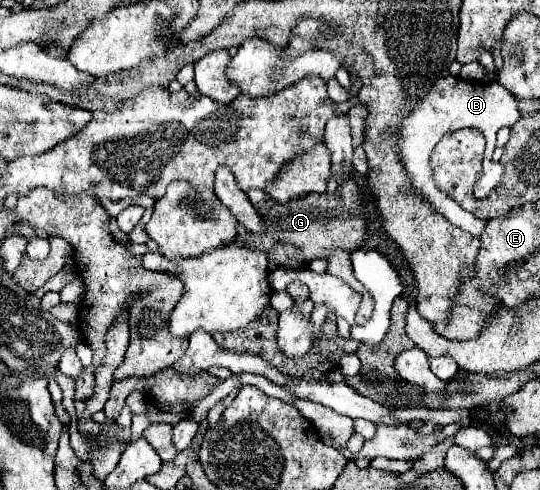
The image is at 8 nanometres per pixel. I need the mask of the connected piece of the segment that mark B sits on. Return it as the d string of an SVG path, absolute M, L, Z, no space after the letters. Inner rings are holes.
M446 76L446 78L440 78L436 86L430 90L430 94L426 94L426 98L418 104L418 108L406 116L400 128L398 156L402 158L410 174L410 180L412 180L412 172L414 172L412 162L428 162L434 146L440 142L444 134L470 126L470 128L480 130L486 138L486 152L482 160L484 176L494 176L494 184L500 184L504 166L492 160L492 152L496 146L496 132L502 126L512 126L514 122L518 122L518 118L520 118L520 112L518 112L516 98L502 84L498 82L478 82L476 84L476 82L468 82L462 78Z

